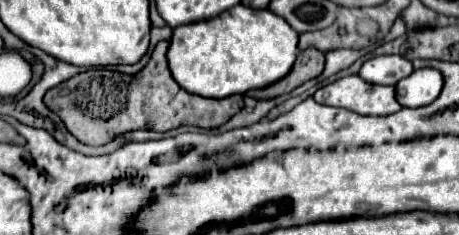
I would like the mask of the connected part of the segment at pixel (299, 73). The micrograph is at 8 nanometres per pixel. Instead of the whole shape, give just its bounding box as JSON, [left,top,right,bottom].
[247,48,325,100]

